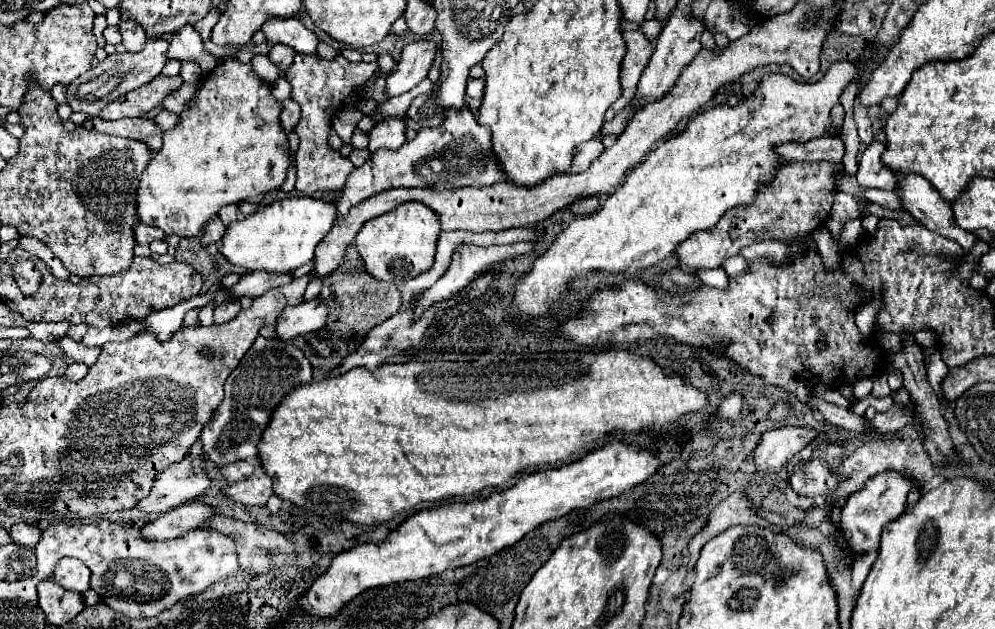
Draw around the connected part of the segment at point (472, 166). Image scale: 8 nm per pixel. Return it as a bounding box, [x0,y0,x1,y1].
[333,105,507,217]

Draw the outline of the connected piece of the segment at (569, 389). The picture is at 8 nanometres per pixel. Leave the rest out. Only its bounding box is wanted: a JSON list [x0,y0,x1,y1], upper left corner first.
[257,351,707,525]

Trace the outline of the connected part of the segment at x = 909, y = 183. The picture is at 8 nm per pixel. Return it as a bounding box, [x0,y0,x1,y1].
[899,173,977,251]

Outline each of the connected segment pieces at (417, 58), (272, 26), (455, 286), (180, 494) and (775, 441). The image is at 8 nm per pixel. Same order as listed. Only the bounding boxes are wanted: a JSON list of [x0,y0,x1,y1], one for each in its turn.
[[387,39,439,95],[263,19,319,55],[415,243,535,317],[135,455,211,515],[755,427,821,475]]

